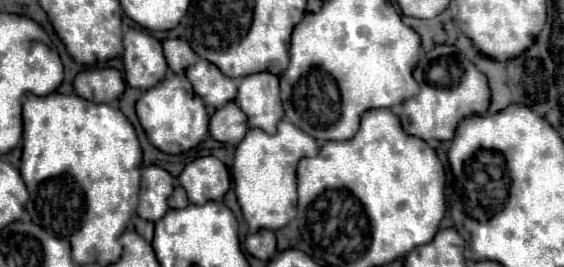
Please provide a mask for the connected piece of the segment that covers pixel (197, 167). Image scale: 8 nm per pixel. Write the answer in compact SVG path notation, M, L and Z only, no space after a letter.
M200 157L186 165L178 177L180 185L186 189L190 203L204 205L206 191L208 201L220 201L230 189L230 173L226 165L216 157Z

